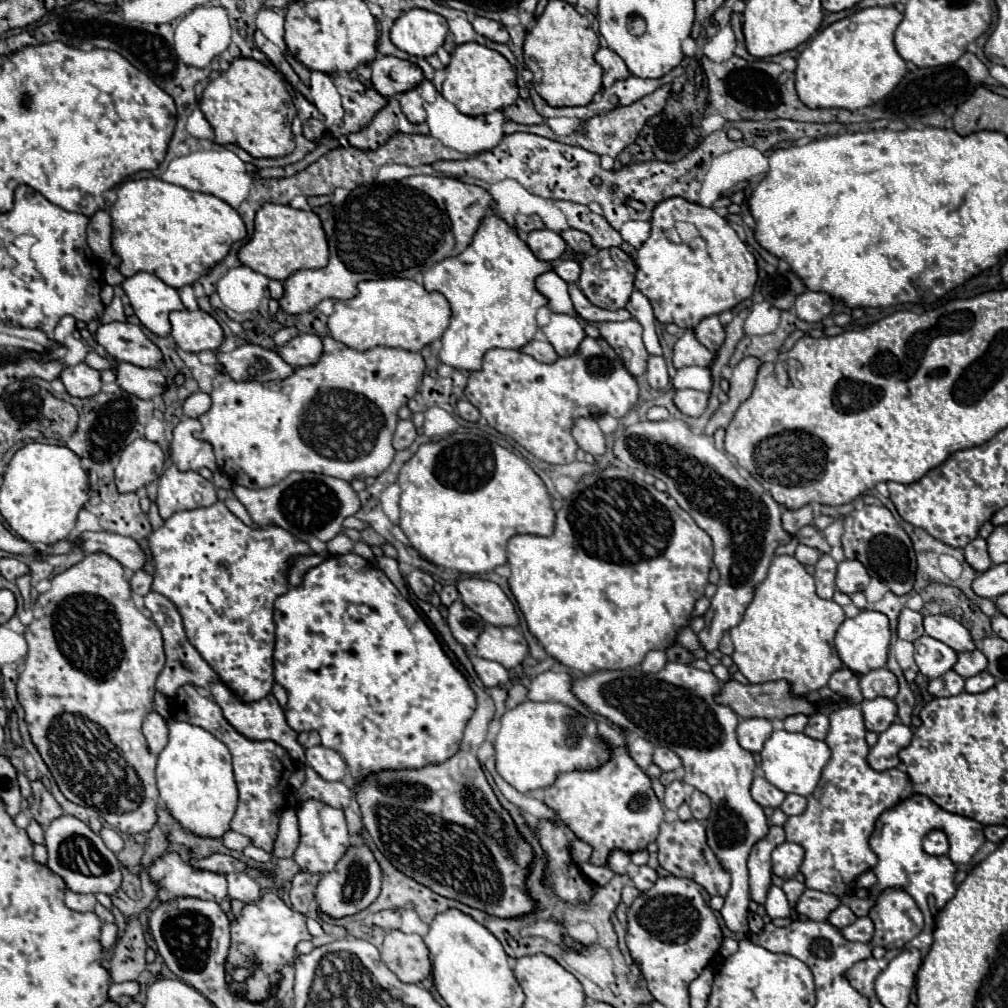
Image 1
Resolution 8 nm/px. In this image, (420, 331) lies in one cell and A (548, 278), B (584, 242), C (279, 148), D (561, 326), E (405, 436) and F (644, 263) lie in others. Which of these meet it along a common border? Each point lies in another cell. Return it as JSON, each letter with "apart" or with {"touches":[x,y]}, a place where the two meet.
{"A":"apart","B":"apart","C":"apart","D":"apart","E":"apart","F":"apart"}

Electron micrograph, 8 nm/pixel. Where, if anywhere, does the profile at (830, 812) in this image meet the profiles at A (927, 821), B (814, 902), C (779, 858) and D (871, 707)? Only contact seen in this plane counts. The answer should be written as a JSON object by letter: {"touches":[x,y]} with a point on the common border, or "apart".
{"A":{"touches":[873,832]},"B":{"touches":[825,892]},"C":{"touches":[801,847]},"D":{"touches":[862,716]}}

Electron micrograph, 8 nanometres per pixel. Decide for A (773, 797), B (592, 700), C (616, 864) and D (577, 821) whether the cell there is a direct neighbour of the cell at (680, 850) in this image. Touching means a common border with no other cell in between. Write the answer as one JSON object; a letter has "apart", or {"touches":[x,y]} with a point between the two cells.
{"A":"apart","B":{"touches":[717,859]},"C":"apart","D":{"touches":[659,830]}}

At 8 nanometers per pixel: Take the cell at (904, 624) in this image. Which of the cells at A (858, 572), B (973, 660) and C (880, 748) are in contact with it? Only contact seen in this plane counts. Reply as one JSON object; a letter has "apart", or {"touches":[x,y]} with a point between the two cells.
{"A":"apart","B":"apart","C":"apart"}

